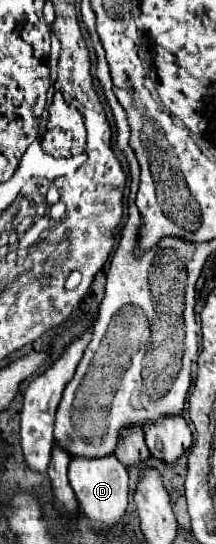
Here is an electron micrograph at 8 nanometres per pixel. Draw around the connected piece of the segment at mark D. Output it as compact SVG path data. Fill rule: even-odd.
M111 453L111 457L73 457L69 463L69 483L75 491L85 517L99 521L101 525L113 525L127 509L129 501L129 477L125 465Z

